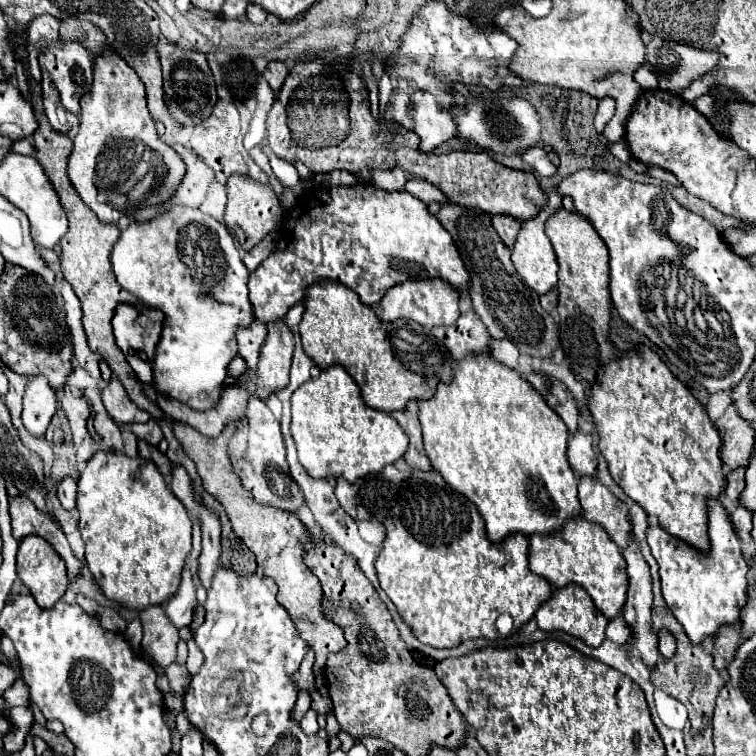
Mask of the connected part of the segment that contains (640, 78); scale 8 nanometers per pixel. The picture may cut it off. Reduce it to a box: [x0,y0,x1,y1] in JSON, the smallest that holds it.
[634,65,658,89]

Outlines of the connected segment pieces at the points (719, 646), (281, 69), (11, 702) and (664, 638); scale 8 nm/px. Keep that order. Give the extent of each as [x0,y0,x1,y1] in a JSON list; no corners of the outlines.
[[714,625,740,663],[264,61,288,93],[3,679,30,709],[658,631,676,659]]

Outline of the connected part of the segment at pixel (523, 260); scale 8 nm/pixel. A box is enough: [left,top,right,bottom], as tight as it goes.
[512,187,562,293]

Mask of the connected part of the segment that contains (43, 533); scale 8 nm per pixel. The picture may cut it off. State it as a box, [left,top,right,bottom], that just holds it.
[10,495,86,583]

